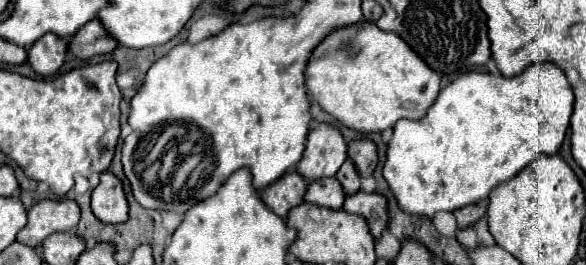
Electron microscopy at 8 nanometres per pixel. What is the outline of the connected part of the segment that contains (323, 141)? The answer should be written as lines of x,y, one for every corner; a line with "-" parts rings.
318,124
318,128
308,132
306,148
296,172
308,182
334,176
340,164
346,160
346,150
346,142
338,128
330,124

